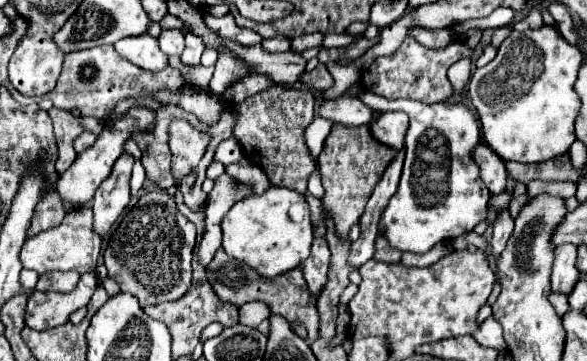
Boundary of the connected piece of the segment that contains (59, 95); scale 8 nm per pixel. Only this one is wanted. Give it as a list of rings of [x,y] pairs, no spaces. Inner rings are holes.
[[[101,45],[101,47],[87,49],[87,51],[67,53],[59,81],[47,97],[59,109],[69,109],[69,111],[79,109],[81,117],[93,117],[99,121],[107,119],[107,123],[113,123],[115,119],[123,117],[115,111],[121,99],[135,97],[145,91],[151,93],[151,91],[175,91],[175,89],[183,89],[183,79],[177,69],[167,67],[159,73],[145,71],[129,63],[127,59],[123,59],[111,45]]]

